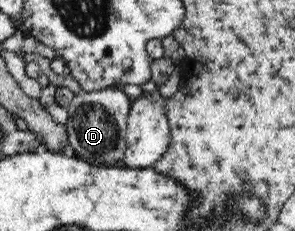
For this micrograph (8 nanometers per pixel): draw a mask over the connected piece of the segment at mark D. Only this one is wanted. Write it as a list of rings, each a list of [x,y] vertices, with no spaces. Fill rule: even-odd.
[[[115,86],[100,91],[80,91],[68,107],[65,123],[69,153],[94,167],[110,167],[123,163],[126,151],[127,117],[131,99]]]

